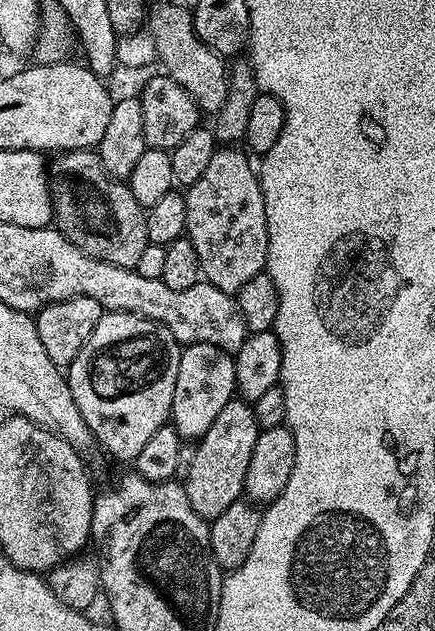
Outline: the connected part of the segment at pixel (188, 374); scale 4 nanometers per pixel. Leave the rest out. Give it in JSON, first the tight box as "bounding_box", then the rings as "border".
{"bounding_box":[170,343,237,440],"border":[[[191,343],[181,350],[170,413],[171,426],[179,433],[181,440],[199,440],[223,405],[234,397],[237,388],[234,360],[229,352],[209,343]]]}

